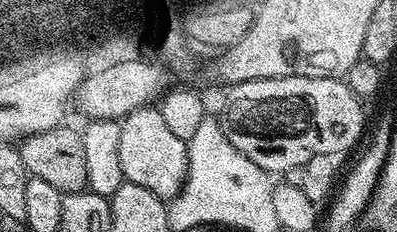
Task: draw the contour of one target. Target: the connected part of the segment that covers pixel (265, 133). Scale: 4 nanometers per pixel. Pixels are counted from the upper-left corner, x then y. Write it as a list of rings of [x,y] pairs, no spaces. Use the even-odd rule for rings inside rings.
[[[283,76],[282,78],[262,78],[261,80],[247,80],[241,84],[233,84],[227,89],[228,97],[224,100],[224,113],[218,116],[220,128],[226,134],[226,138],[230,142],[230,146],[234,146],[234,150],[238,150],[242,154],[246,154],[246,158],[250,158],[250,162],[254,162],[254,166],[258,166],[263,172],[269,174],[287,174],[292,168],[303,168],[306,162],[310,162],[310,158],[314,158],[314,154],[334,154],[339,157],[343,152],[348,152],[360,140],[360,135],[364,132],[364,108],[361,98],[355,95],[343,79],[331,76],[330,78],[302,78],[301,76]]]

